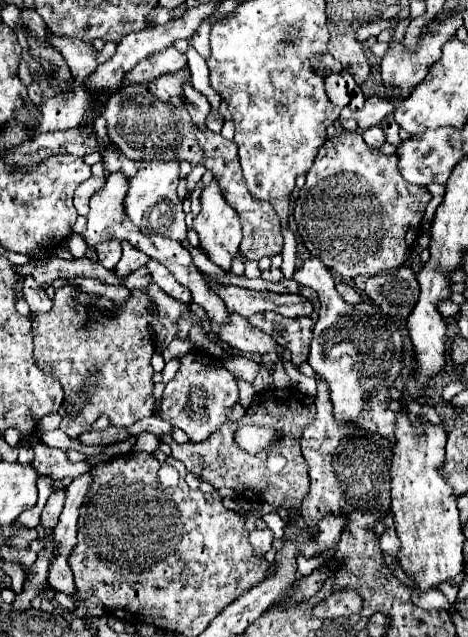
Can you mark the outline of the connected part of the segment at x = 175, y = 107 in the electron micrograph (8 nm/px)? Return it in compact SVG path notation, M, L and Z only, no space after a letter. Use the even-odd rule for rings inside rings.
M181 68L173 74L163 74L149 84L129 84L123 86L117 94L113 94L101 116L107 122L107 134L111 142L121 150L127 158L135 162L147 160L187 160L189 164L203 164L213 172L225 200L237 210L243 224L243 242L241 256L247 260L261 260L263 256L275 256L283 250L283 236L277 212L269 202L261 202L253 198L245 186L237 146L233 140L225 140L221 134L213 134L209 130L201 130L193 126L193 120L181 100L183 84L191 82L189 68Z

